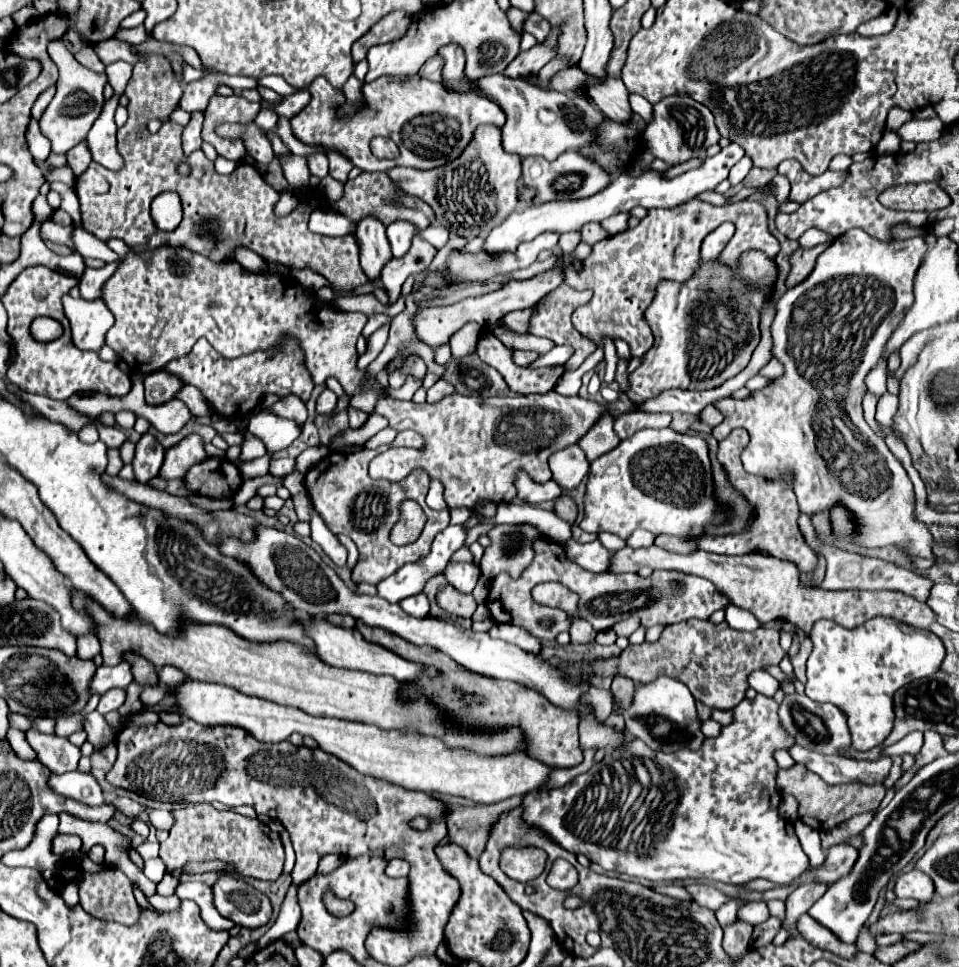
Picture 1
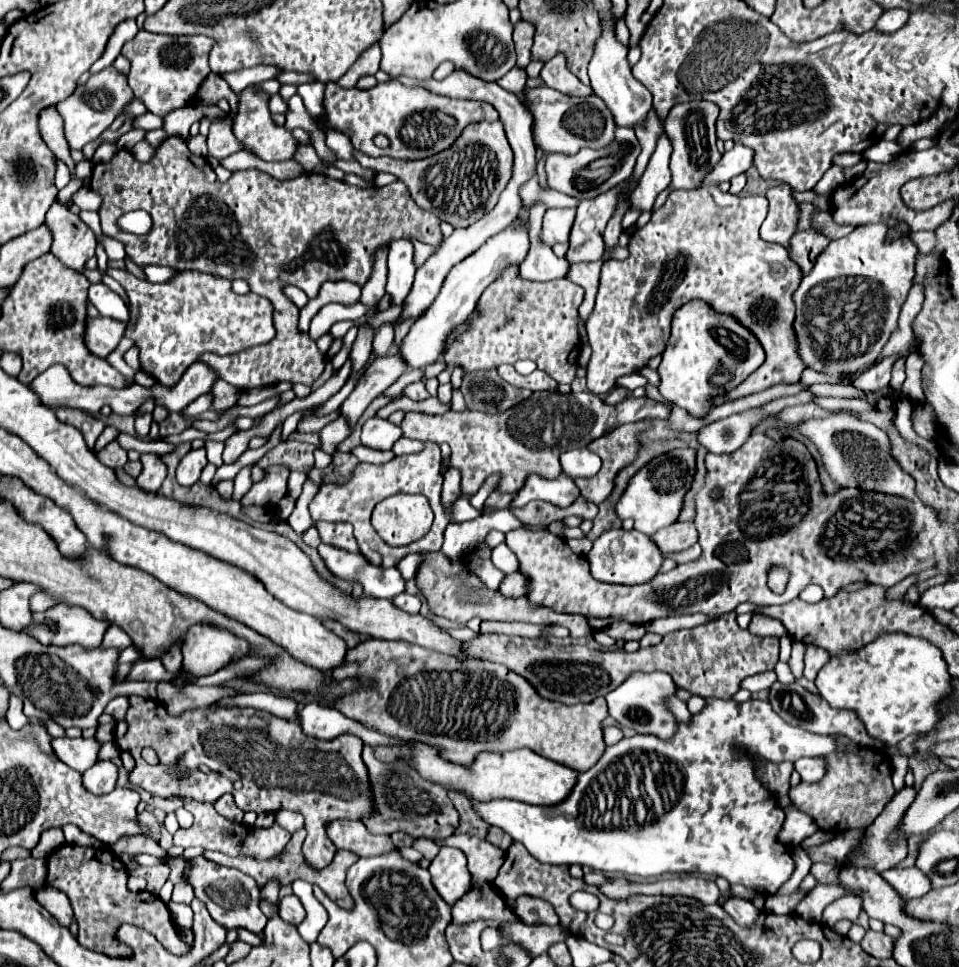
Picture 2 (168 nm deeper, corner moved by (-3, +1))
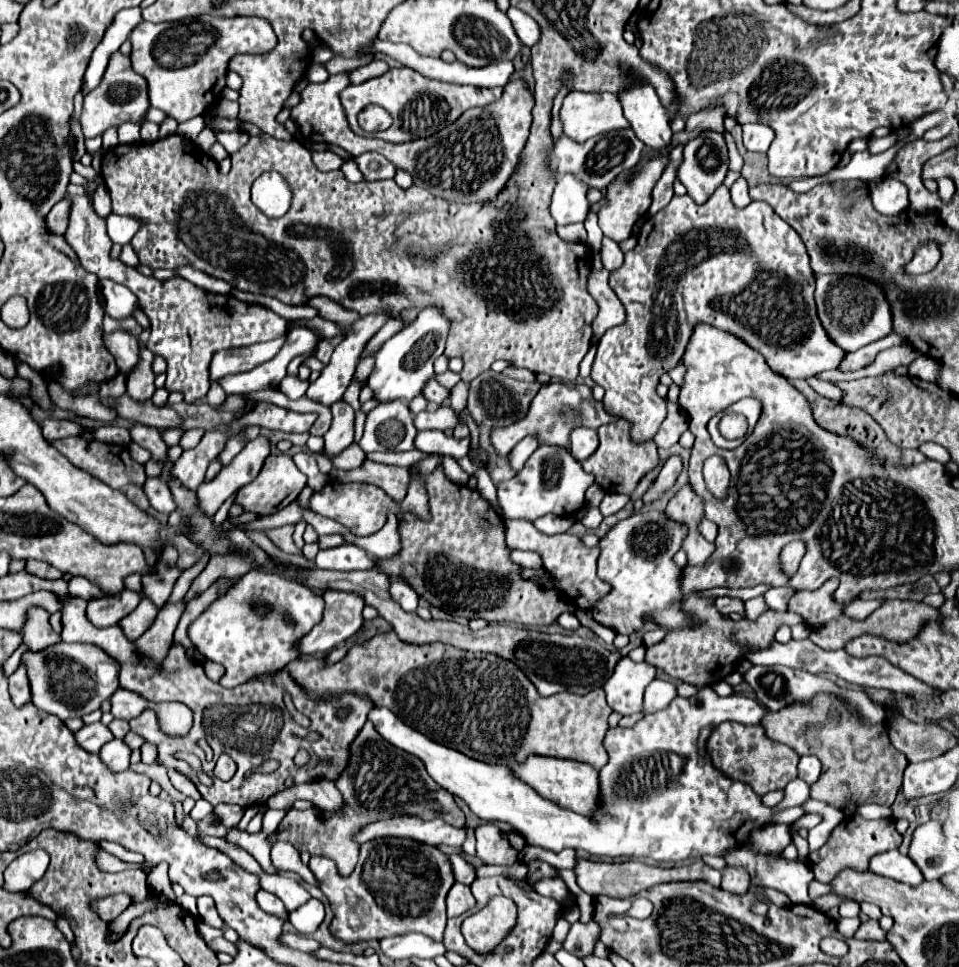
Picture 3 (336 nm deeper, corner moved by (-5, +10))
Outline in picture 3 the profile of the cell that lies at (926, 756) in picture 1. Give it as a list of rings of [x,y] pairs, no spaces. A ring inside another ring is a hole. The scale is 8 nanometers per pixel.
[[[847,817],[841,825],[837,825],[833,829],[829,841],[819,851],[809,853],[809,863],[811,863],[811,869],[815,873],[815,879],[821,883],[829,883],[845,867],[865,871],[869,867],[869,859],[873,855],[897,849],[901,845],[901,841],[903,839],[895,829],[895,817],[885,817],[885,819],[877,819],[877,821]]]

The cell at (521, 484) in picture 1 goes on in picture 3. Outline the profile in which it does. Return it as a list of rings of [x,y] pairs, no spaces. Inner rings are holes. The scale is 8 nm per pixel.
[[[539,447],[525,463],[525,467],[509,481],[497,487],[499,505],[507,519],[527,519],[533,521],[541,515],[553,513],[559,517],[571,517],[583,507],[585,491],[593,485],[593,475],[585,473],[581,465],[571,457],[567,449],[561,447]]]

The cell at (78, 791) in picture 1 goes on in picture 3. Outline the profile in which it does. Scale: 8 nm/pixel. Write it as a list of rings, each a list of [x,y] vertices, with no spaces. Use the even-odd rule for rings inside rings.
[[[113,739],[99,751],[101,761],[111,771],[125,771],[129,767],[129,755],[131,755],[131,749],[123,743],[123,739]]]

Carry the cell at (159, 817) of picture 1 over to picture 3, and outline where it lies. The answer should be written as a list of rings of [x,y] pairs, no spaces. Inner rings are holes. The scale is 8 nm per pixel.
[[[199,799],[199,801],[195,803],[195,807],[191,809],[189,817],[191,817],[191,819],[195,819],[195,821],[199,821],[199,819],[205,819],[211,811],[213,811],[213,807],[211,807],[209,803],[205,803],[205,799]]]

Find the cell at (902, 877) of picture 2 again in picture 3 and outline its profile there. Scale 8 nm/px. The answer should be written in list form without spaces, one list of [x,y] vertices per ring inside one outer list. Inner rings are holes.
[[[897,849],[875,855],[871,859],[869,869],[875,871],[877,875],[883,875],[883,877],[907,883],[907,885],[919,885],[925,881],[925,877],[921,875],[921,871],[913,863],[913,859],[909,859],[909,855],[901,855]]]

